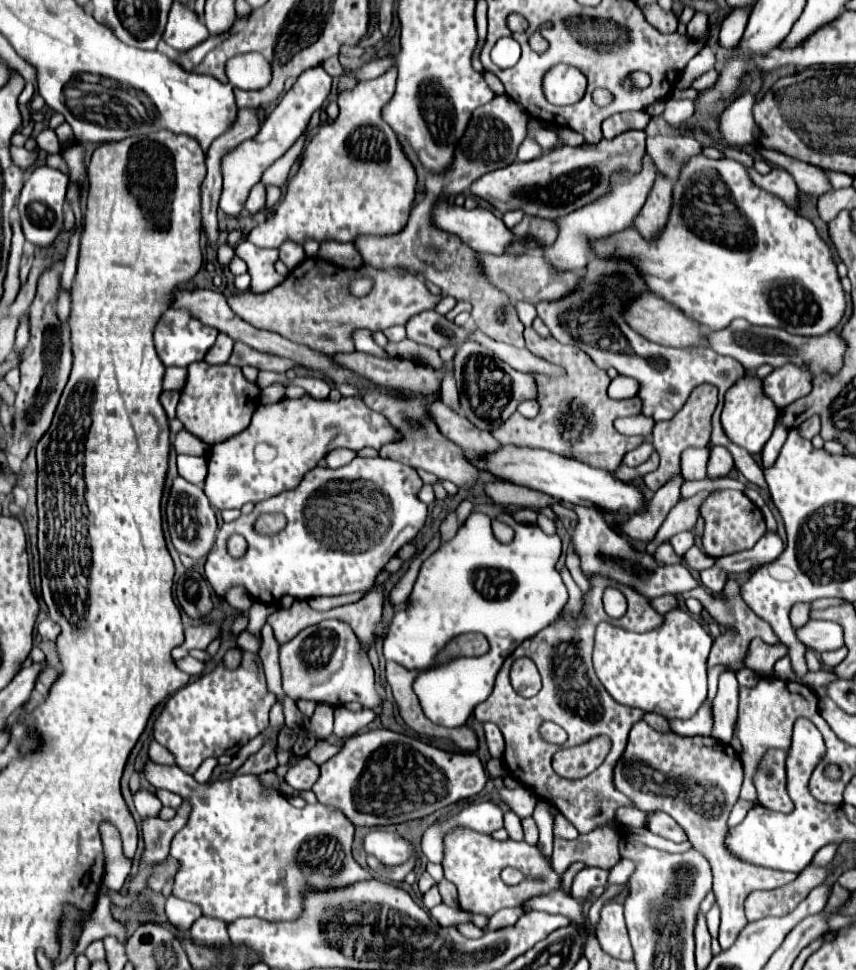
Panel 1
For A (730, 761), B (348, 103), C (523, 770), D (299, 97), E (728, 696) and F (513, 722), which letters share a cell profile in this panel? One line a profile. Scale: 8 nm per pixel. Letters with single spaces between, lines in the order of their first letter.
A
B
C F
D
E

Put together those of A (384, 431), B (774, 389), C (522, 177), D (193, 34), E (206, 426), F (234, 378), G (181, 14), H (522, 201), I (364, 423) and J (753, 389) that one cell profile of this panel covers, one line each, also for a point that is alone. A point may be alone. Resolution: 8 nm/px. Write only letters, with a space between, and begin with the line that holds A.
A I
B
C H
D G
E F
J

